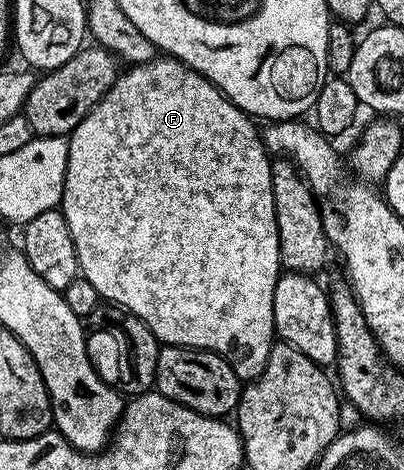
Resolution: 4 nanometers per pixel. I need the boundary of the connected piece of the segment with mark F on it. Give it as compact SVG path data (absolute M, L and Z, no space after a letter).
M156 57L149 63L138 63L130 66L125 71L122 70L118 74L117 79L111 85L111 89L107 89L107 93L97 102L95 109L91 109L91 113L87 113L87 117L83 117L83 121L79 121L79 125L74 131L69 132L67 142L69 145L69 156L67 157L67 169L65 170L65 184L63 185L63 197L59 210L65 214L67 221L67 229L71 229L71 241L75 241L75 253L77 254L77 265L80 274L87 280L91 281L91 285L95 285L98 296L106 304L116 305L122 311L130 311L135 317L139 317L151 329L151 333L162 344L171 347L194 347L200 351L214 351L216 355L222 355L223 358L231 365L231 369L235 369L235 373L242 381L252 381L257 379L263 373L263 369L269 360L269 354L275 342L275 332L273 330L273 302L275 301L275 285L277 278L283 273L281 266L281 250L279 249L279 229L275 221L275 197L271 189L271 162L270 152L265 149L265 140L262 132L257 131L258 124L254 122L251 116L245 111L240 111L236 105L227 98L210 79L204 77L197 71L192 71L185 63L172 57Z

